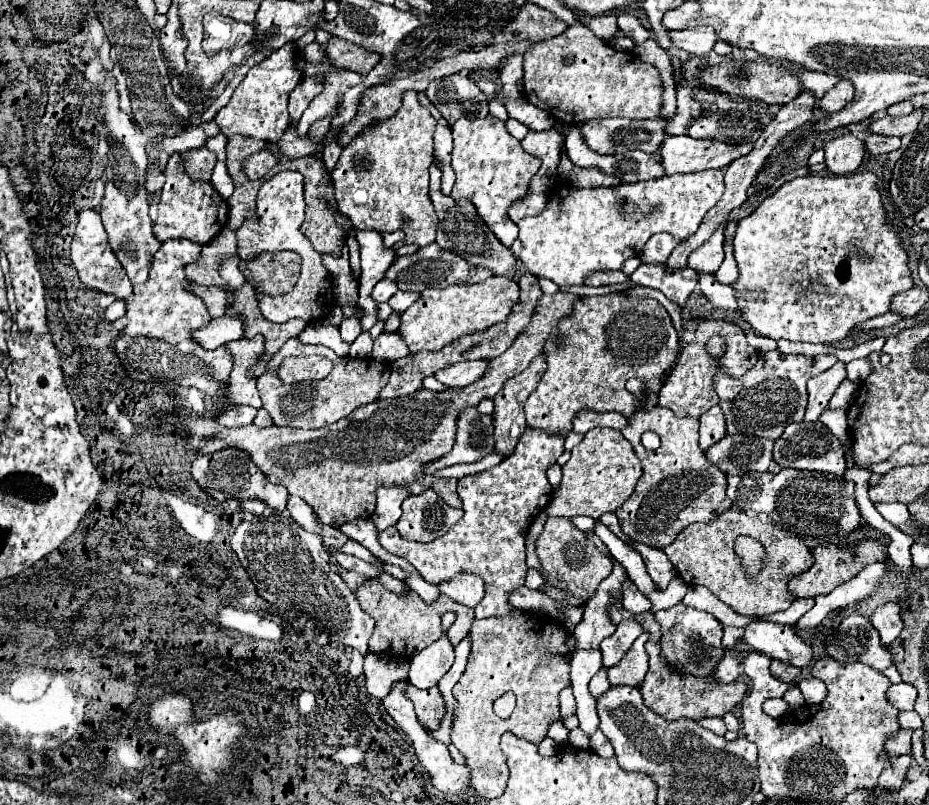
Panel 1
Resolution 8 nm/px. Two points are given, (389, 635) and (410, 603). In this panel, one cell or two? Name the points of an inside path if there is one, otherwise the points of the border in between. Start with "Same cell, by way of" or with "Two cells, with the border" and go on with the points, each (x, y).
Same cell, by way of (406, 625)

